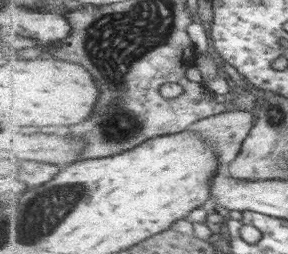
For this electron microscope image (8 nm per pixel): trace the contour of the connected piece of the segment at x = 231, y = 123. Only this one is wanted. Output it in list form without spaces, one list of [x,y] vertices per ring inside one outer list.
[[[229,108],[227,112],[197,121],[188,130],[201,133],[203,138],[215,147],[220,167],[226,168],[238,157],[244,140],[256,122],[254,116],[250,111]]]

